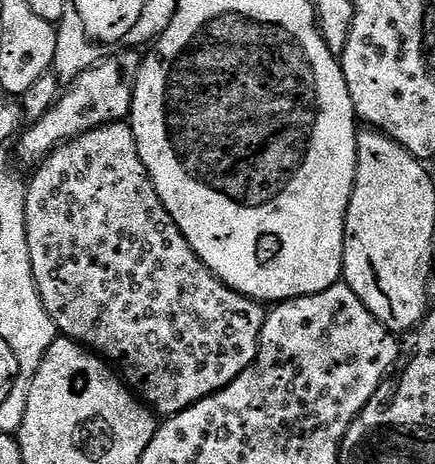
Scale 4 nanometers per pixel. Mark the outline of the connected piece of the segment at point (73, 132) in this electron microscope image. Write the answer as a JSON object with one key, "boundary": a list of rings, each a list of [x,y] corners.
{"boundary":[[[125,50],[114,56],[107,56],[105,60],[71,81],[61,91],[54,107],[41,120],[23,129],[19,137],[20,145],[16,148],[16,156],[28,167],[28,170],[43,164],[46,157],[67,140],[78,138],[84,132],[101,128],[104,124],[114,124],[129,119],[136,79],[142,63],[141,53],[138,53],[139,51],[136,50]]]}

